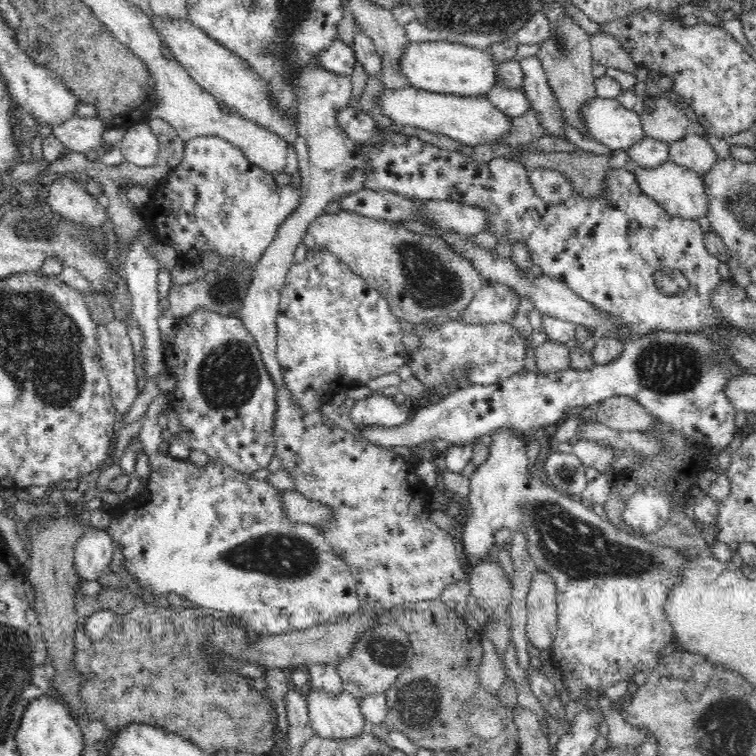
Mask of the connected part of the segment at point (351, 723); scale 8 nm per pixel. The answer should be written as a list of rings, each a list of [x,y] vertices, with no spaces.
[[[311,688],[305,698],[310,724],[316,735],[344,740],[356,738],[358,734],[369,730],[359,706],[360,700],[352,693],[326,694],[323,690]]]

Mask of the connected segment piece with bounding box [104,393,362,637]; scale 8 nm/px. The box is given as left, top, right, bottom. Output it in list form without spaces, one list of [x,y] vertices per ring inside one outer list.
[[[159,393],[140,419],[142,427],[138,437],[144,443],[150,463],[146,486],[128,505],[120,503],[104,508],[112,516],[104,529],[112,537],[114,548],[121,549],[126,571],[138,577],[142,589],[148,589],[153,596],[178,593],[184,600],[188,599],[186,605],[234,615],[251,633],[266,637],[325,625],[330,619],[359,611],[362,603],[358,588],[344,558],[334,553],[320,527],[290,521],[284,515],[282,491],[268,479],[256,480],[222,461],[210,461],[198,467],[189,460],[160,453],[156,445],[163,429],[158,425],[158,418],[167,403],[168,395]]]

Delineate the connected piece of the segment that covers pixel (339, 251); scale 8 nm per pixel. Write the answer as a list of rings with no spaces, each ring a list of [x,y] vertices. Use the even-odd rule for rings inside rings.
[[[350,211],[322,213],[310,224],[302,242],[307,249],[322,249],[334,253],[358,276],[365,278],[366,282],[387,300],[392,312],[399,319],[412,324],[420,324],[420,322],[440,316],[460,314],[465,308],[468,308],[475,294],[483,286],[482,277],[472,263],[467,258],[456,254],[446,244],[446,241],[439,237],[416,234],[416,232],[406,230],[402,225],[367,218]]]

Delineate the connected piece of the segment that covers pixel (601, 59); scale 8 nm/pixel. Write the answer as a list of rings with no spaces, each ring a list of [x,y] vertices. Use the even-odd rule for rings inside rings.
[[[598,32],[591,36],[591,53],[593,60],[601,65],[610,65],[624,72],[635,74],[638,65],[632,60],[631,54],[612,35]]]

